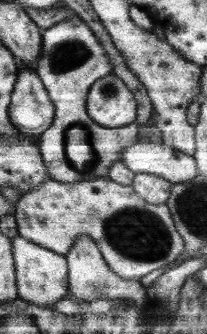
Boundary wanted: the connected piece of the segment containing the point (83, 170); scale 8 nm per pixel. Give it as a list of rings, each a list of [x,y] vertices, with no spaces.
[[[70,16],[43,33],[42,54],[35,68],[57,108],[53,124],[38,141],[50,180],[79,182],[108,176],[123,150],[138,142],[139,128],[136,122],[121,129],[101,126],[86,110],[92,86],[114,74],[114,64],[98,36],[82,18]]]

